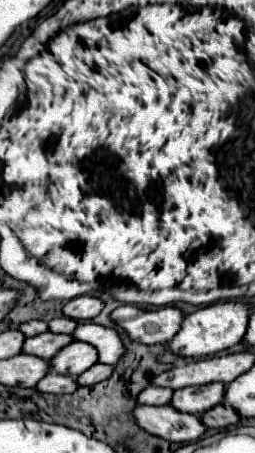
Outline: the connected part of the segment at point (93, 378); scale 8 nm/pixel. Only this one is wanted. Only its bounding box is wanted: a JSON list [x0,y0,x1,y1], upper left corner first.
[76,364,112,386]

